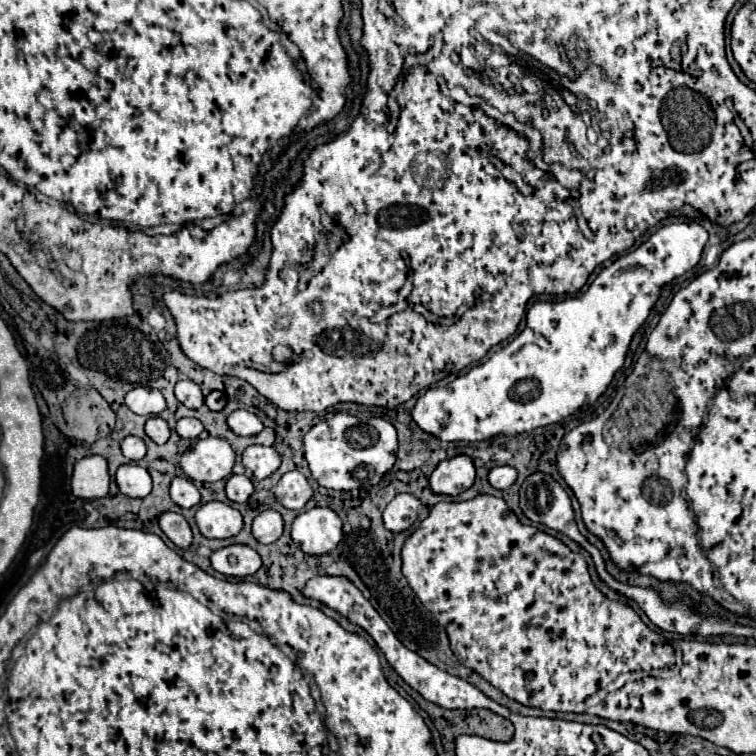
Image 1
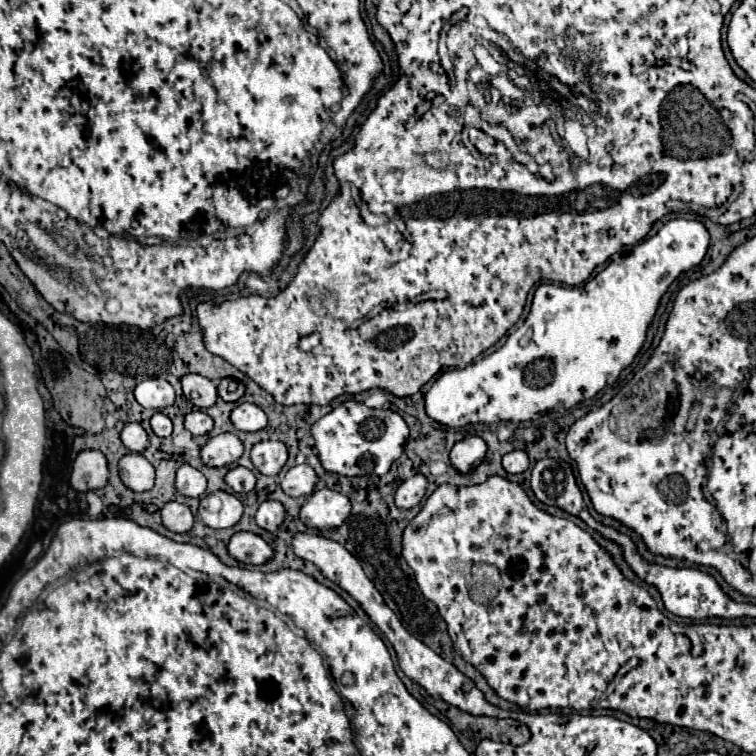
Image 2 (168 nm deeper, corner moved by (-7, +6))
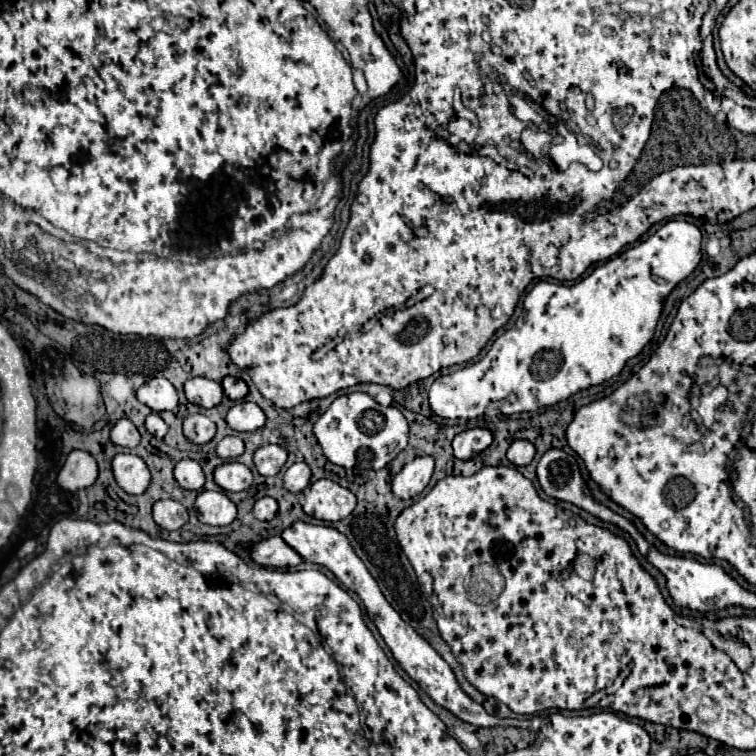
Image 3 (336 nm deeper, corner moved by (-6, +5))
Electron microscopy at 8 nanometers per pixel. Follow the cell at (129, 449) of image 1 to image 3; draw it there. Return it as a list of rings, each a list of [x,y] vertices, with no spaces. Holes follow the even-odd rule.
[[[121,418],[113,424],[111,428],[111,442],[117,444],[117,446],[123,446],[123,448],[135,448],[139,446],[139,430],[135,428],[135,424],[127,418]]]

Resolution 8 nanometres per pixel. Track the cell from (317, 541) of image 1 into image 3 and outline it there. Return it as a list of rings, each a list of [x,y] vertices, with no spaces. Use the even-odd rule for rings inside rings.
[[[317,480],[305,490],[303,510],[321,522],[339,522],[353,512],[355,504],[357,500],[347,488],[331,480]]]

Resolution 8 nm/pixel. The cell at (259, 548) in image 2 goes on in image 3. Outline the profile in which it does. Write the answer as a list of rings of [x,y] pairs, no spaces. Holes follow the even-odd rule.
[[[271,536],[267,540],[249,544],[247,552],[259,566],[287,568],[287,566],[297,566],[303,562],[303,558],[291,546],[287,546],[281,536]]]

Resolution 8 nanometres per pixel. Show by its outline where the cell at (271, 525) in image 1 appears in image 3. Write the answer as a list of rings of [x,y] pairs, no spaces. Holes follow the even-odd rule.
[[[261,498],[253,506],[253,514],[257,520],[273,520],[277,514],[277,502],[273,498]]]

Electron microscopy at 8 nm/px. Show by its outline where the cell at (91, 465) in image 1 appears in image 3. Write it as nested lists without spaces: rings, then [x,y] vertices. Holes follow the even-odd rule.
[[[73,450],[67,456],[63,468],[59,470],[57,484],[67,492],[77,492],[93,486],[97,476],[99,476],[97,460],[85,450]]]

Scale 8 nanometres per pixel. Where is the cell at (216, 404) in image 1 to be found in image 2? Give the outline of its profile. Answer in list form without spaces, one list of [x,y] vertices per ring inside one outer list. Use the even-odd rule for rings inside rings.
[[[222,379],[220,387],[218,387],[218,395],[224,401],[238,401],[244,395],[244,391],[246,391],[244,383],[236,381],[236,379]]]

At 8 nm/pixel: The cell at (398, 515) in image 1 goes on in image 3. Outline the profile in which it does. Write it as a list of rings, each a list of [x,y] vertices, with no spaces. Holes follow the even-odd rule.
[[[421,456],[415,458],[413,462],[405,464],[403,470],[393,478],[393,494],[401,500],[411,500],[417,494],[421,494],[433,474],[433,458],[431,456]]]

